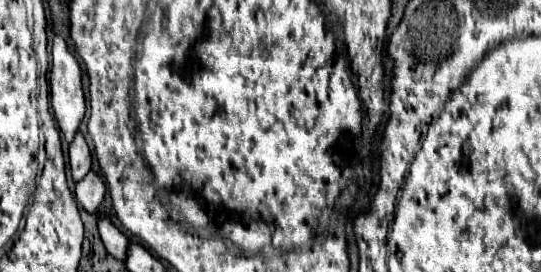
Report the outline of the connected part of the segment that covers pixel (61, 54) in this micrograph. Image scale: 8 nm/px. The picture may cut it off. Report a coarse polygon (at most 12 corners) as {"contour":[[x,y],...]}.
{"contour":[[61,37],[51,47],[51,107],[67,143],[85,115],[81,69]]}

